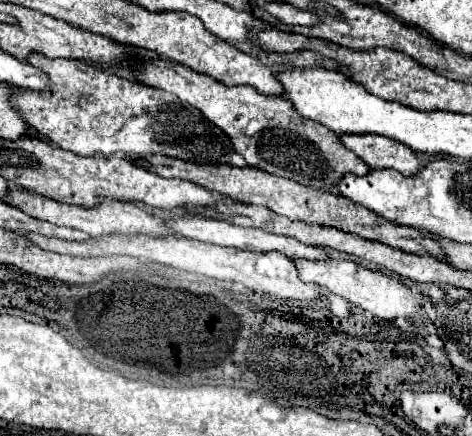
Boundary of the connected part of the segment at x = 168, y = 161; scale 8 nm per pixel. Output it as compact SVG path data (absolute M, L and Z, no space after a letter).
M150 155L150 159L134 159L138 167L146 167L146 171L154 171L156 175L162 177L176 177L176 179L186 179L190 183L198 183L200 187L206 187L208 191L226 195L228 199L240 201L240 203L252 203L252 205L264 205L272 209L278 215L284 215L292 221L304 221L304 223L316 223L316 225L330 225L336 229L342 229L346 233L356 233L364 239L370 241L382 241L384 245L408 251L408 253L418 253L418 255L432 255L432 257L442 257L442 249L436 241L430 239L430 235L420 233L418 229L402 227L392 221L382 219L380 215L368 211L366 207L336 195L336 193L324 193L320 189L312 189L306 185L300 185L290 179L282 179L276 175L270 175L266 171L254 169L254 167L232 167L232 165L198 165L166 155Z

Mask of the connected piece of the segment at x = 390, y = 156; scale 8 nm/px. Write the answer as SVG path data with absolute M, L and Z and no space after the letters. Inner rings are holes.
M340 135L340 141L346 149L360 155L370 169L396 169L402 175L414 175L420 169L420 161L416 159L414 151L394 139L384 139L382 135Z

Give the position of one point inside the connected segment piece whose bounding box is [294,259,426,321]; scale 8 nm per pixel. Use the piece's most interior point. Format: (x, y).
(386, 298)

